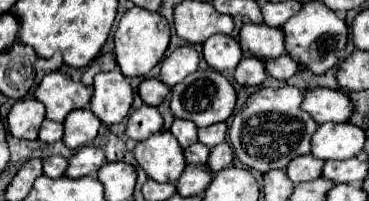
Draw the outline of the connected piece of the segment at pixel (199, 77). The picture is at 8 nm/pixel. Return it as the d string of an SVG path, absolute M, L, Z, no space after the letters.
M214 69L196 71L196 73L188 75L188 79L178 83L176 87L172 87L170 109L172 109L174 117L194 121L196 127L208 127L212 123L226 121L234 111L234 105L236 105L236 91L234 91L232 83Z

